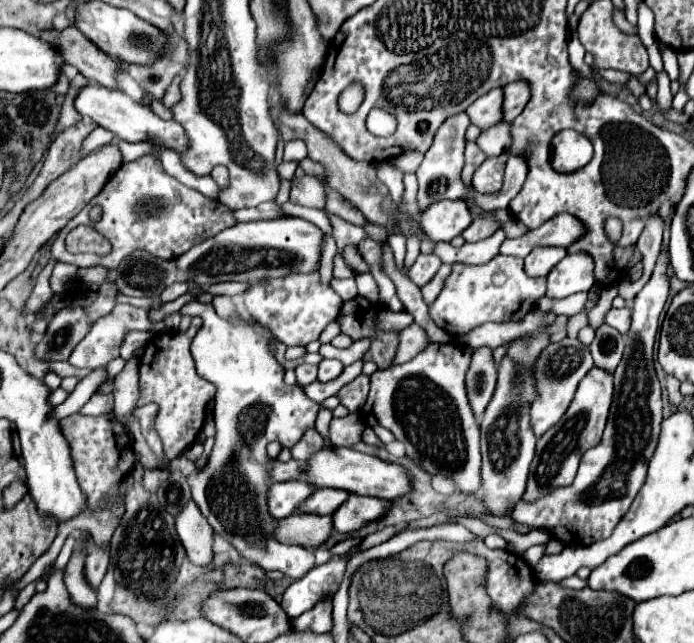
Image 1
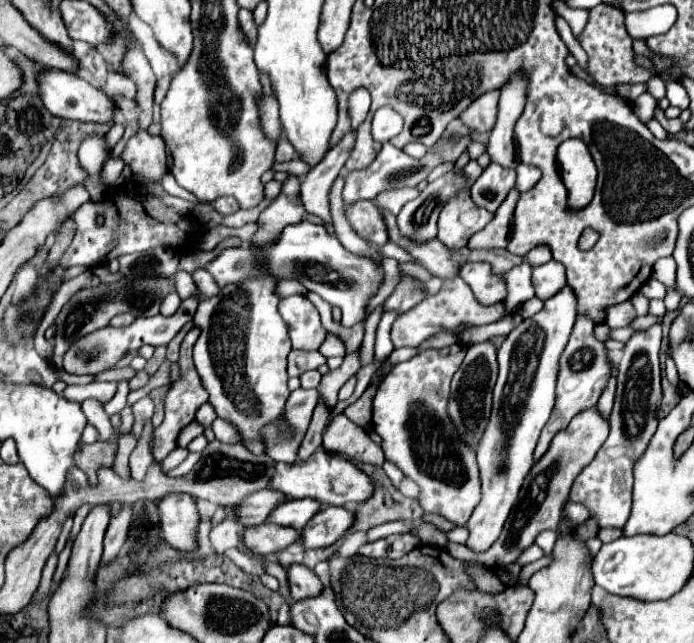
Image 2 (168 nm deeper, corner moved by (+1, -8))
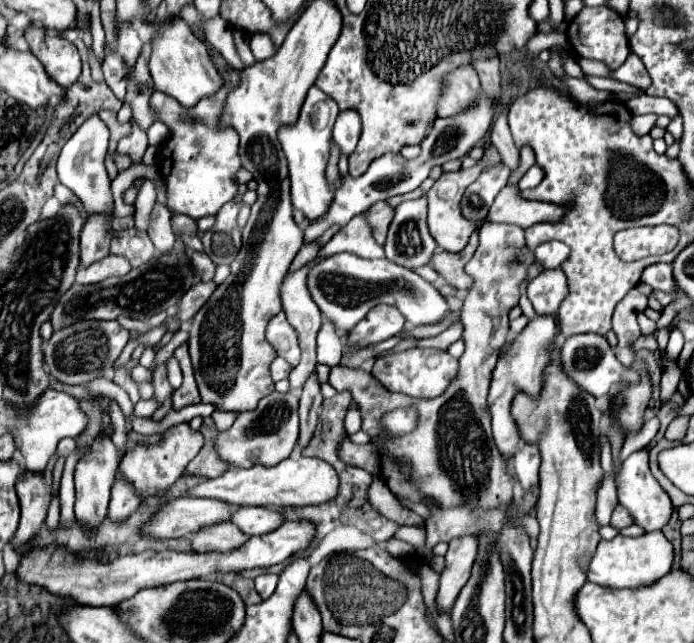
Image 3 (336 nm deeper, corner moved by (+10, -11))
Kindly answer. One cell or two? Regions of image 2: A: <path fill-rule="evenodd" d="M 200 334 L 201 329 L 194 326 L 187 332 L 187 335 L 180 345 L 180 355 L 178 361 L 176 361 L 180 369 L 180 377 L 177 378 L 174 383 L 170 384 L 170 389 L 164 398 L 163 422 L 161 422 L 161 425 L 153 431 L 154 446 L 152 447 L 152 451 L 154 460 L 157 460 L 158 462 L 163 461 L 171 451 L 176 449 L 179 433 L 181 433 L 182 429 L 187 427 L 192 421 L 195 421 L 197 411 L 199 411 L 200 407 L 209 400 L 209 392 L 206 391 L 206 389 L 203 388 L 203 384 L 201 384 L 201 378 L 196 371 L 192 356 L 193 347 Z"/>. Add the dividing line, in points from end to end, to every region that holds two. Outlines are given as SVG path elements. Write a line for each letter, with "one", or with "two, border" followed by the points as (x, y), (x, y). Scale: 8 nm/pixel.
A: one

